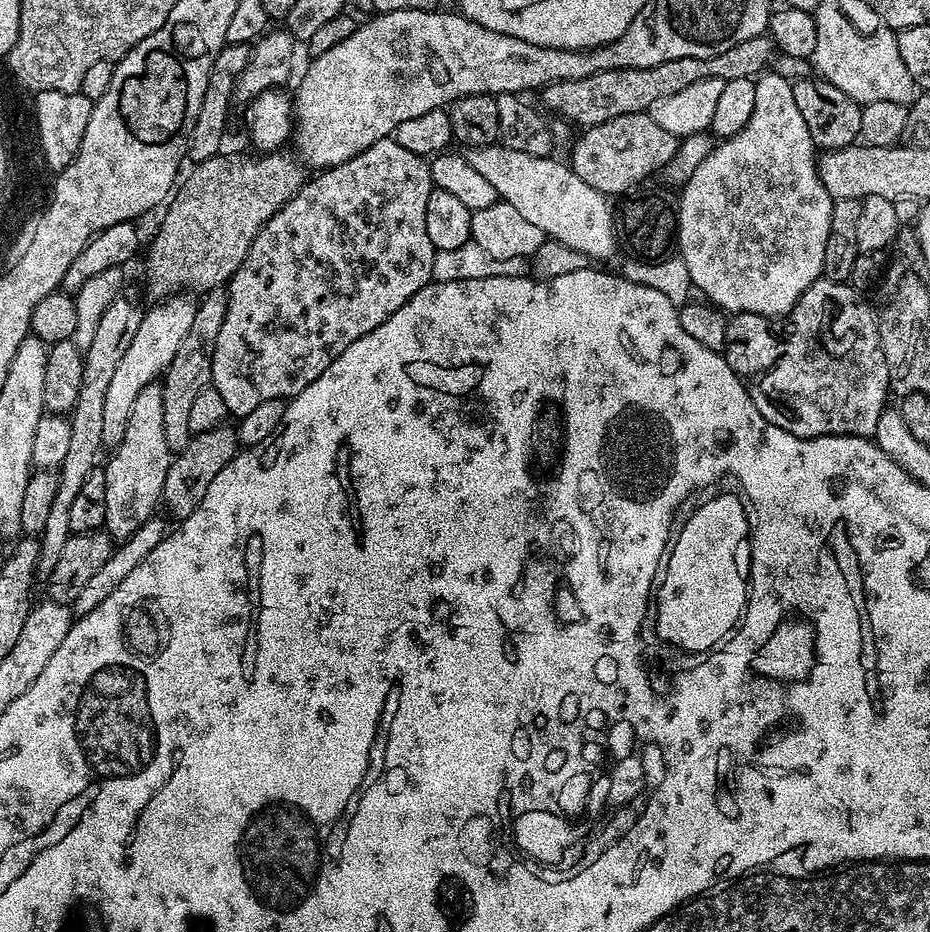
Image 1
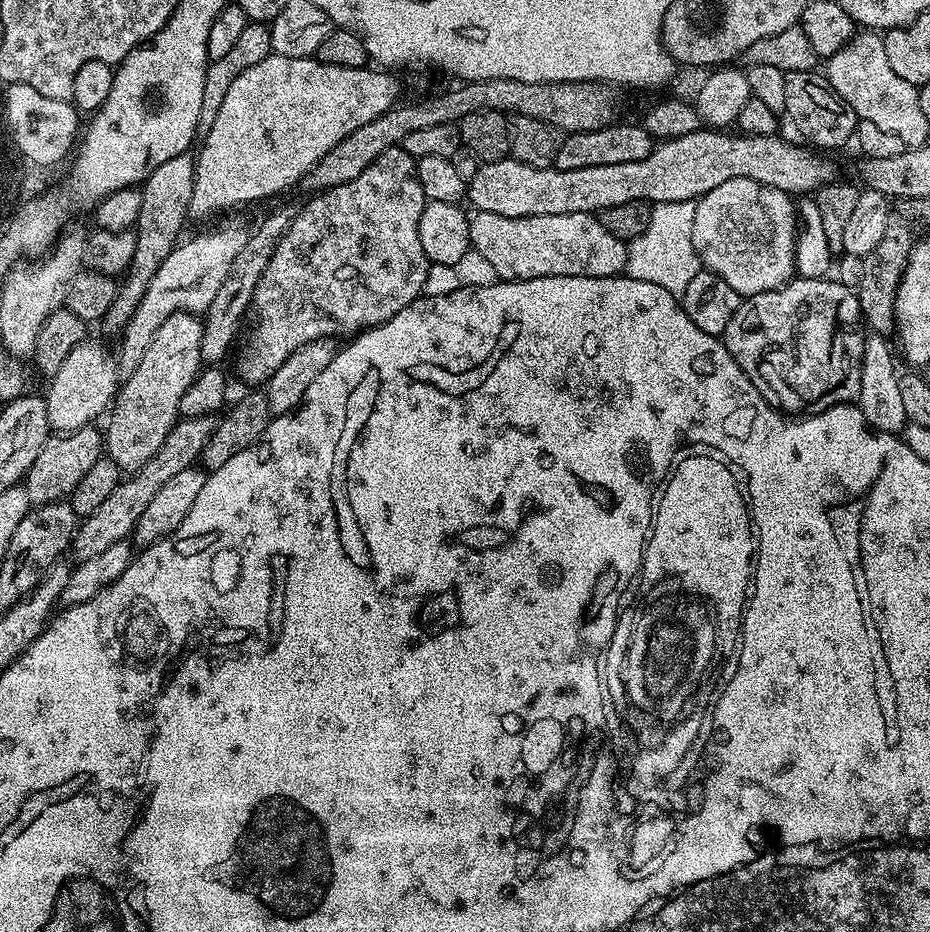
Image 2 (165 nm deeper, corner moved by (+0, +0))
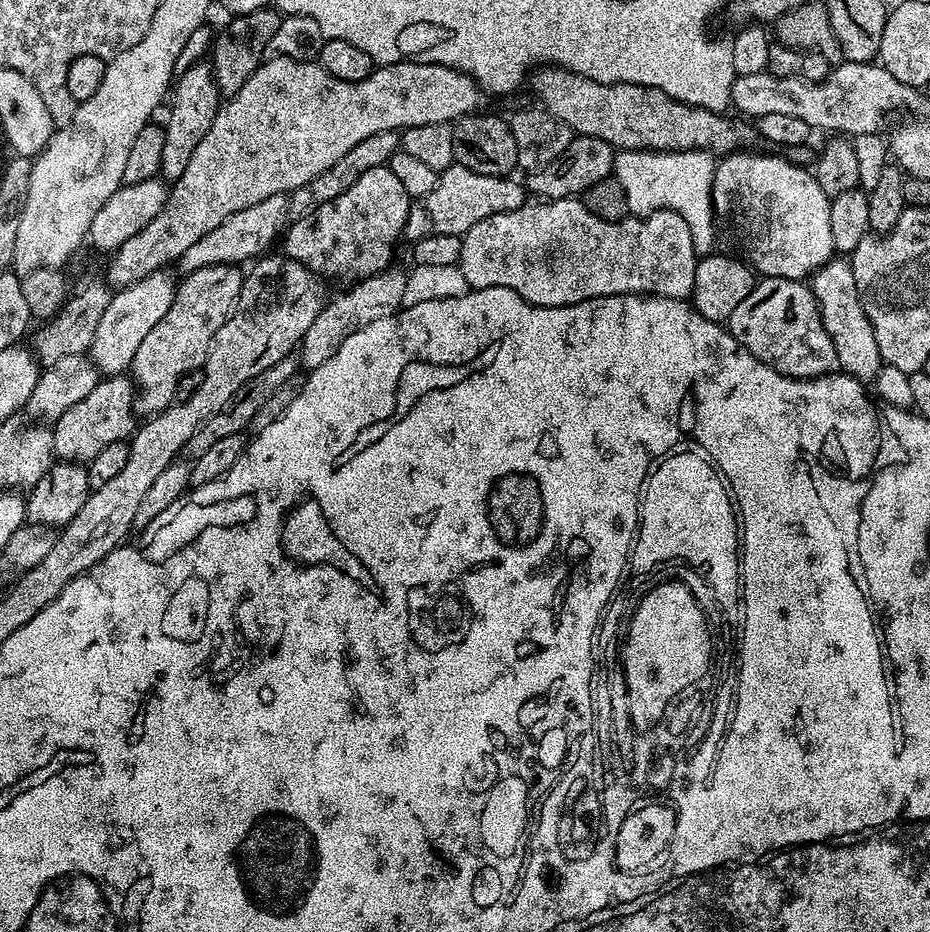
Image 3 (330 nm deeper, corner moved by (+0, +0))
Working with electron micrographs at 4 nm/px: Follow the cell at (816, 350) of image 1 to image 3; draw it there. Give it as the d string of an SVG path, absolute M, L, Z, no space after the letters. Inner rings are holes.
M763 277L734 309L734 314L730 314L726 327L747 352L783 376L812 380L815 376L826 376L839 369L836 347L830 334L826 334L826 326L822 326L820 307L811 287L799 280Z

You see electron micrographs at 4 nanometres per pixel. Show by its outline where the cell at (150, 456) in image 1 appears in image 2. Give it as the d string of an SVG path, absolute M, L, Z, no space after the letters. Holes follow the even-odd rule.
M175 312L158 328L158 334L154 334L142 362L119 385L114 407L107 417L106 456L125 473L131 474L146 466L146 462L158 454L166 442L166 434L170 434L176 424L182 394L190 390L202 367L203 330L199 315Z

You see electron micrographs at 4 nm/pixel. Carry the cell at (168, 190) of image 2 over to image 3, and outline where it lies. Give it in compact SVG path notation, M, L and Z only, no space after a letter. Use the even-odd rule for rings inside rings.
M201 62L190 66L186 74L182 74L174 84L170 92L170 104L172 109L168 112L168 124L163 125L166 134L166 146L162 146L162 166L160 176L165 181L174 182L186 174L186 165L190 163L191 156L198 142L206 138L206 130L214 122L222 103L222 97L216 79L212 73L212 65L208 62Z

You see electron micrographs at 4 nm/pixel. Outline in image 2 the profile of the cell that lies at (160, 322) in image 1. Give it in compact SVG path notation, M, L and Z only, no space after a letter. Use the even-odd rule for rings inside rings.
M232 224L229 228L220 228L217 232L204 232L193 240L185 239L177 243L176 249L162 262L138 304L138 310L130 318L130 322L122 330L124 341L118 348L118 367L121 373L135 371L142 362L142 356L150 347L158 328L175 312L191 312L203 314L208 311L210 302L214 302L214 294L222 287L222 282L232 272L234 258L238 258L238 250L246 246L249 229L239 228Z

